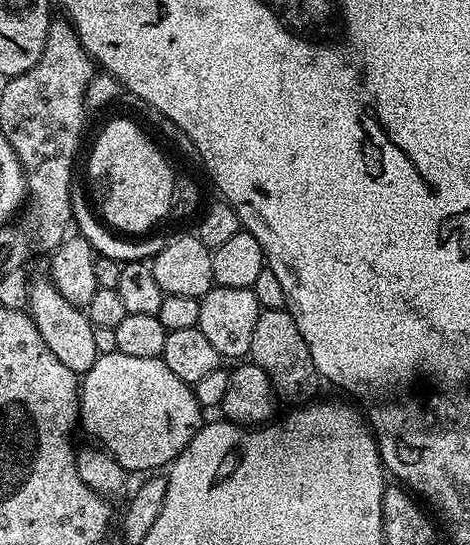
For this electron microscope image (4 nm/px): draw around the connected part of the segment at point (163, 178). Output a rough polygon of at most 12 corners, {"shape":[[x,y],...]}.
{"shape":[[133,120],[87,159],[103,223],[139,237],[168,218],[176,172]]}

